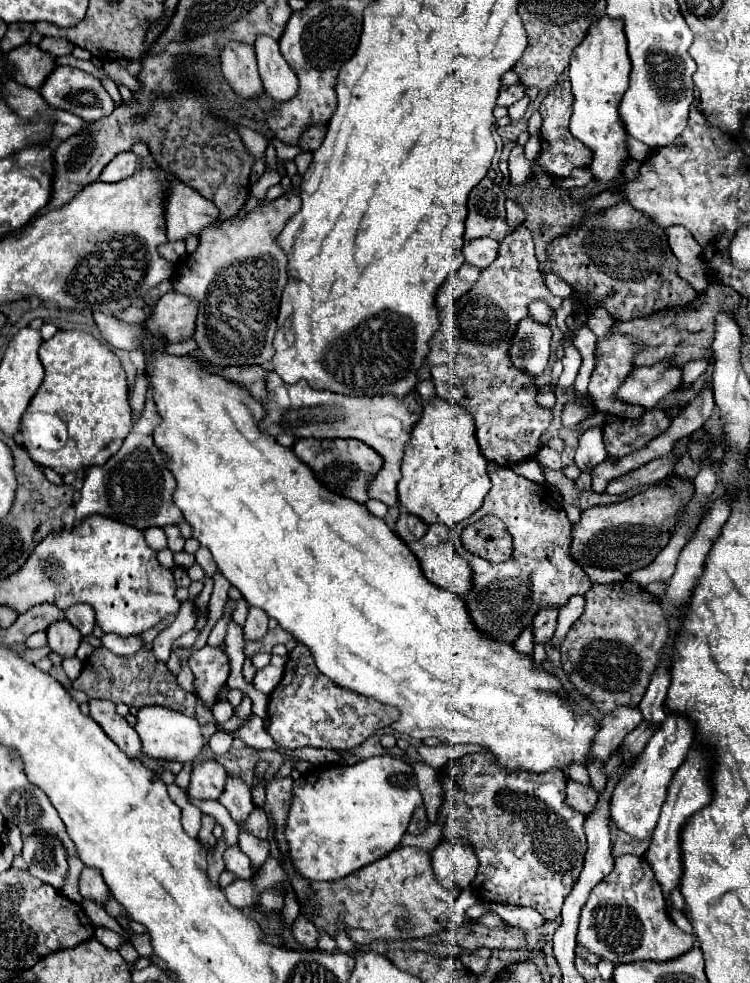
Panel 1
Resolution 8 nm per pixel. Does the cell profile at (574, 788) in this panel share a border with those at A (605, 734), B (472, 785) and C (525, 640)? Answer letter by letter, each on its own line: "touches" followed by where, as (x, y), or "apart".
A: touches (595, 789)
B: touches (568, 804)
C: apart

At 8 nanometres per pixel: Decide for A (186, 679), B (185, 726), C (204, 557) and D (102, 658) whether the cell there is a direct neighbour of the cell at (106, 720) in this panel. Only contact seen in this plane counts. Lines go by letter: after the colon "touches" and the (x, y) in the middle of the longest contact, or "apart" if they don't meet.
A: apart
B: touches (138, 737)
C: apart
D: touches (103, 699)

